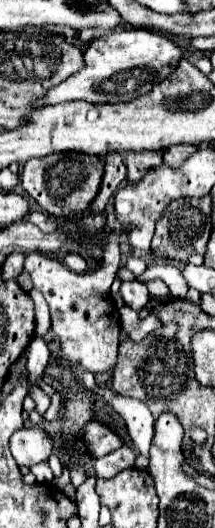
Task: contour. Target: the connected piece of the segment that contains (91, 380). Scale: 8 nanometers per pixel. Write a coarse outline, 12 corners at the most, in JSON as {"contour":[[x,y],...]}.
{"contour":[[85,372],[79,382],[102,396],[126,420],[128,434],[140,456],[150,456],[154,418],[148,406],[97,387]]}

